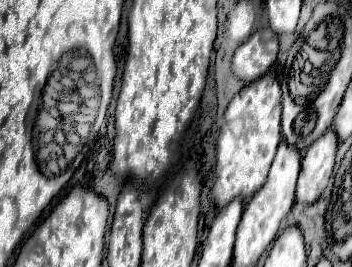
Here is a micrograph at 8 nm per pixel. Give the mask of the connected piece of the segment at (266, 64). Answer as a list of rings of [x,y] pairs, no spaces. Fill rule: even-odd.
[[[269,27],[255,31],[245,43],[237,47],[231,61],[233,75],[245,83],[259,79],[277,59],[277,49],[279,39]]]

